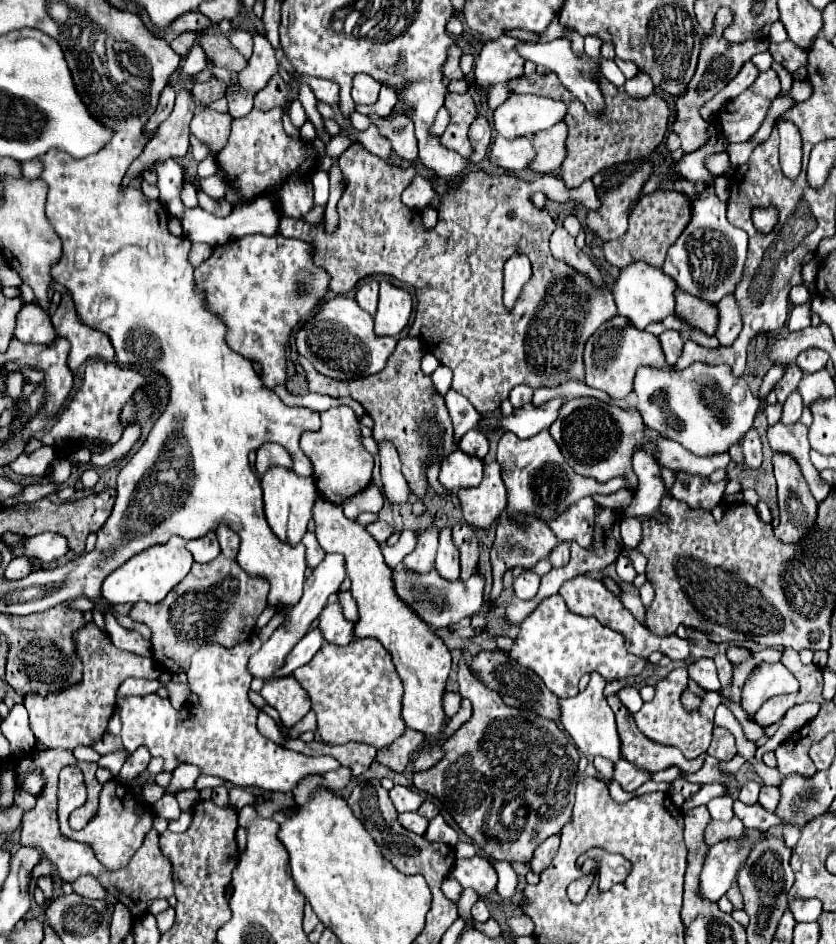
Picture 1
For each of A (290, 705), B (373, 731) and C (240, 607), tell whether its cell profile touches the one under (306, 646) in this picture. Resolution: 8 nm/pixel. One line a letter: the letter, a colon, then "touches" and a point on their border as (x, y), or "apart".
A: touches (282, 676)
B: touches (310, 659)
C: apart

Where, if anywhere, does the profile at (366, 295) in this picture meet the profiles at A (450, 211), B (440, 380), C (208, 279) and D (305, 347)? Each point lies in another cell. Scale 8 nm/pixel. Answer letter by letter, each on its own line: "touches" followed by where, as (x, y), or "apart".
A: touches (362, 281)
B: apart
C: apart
D: touches (362, 308)

